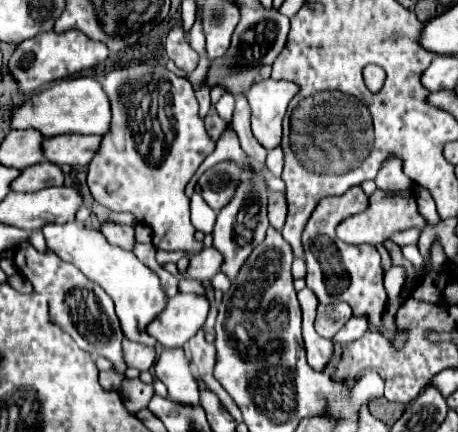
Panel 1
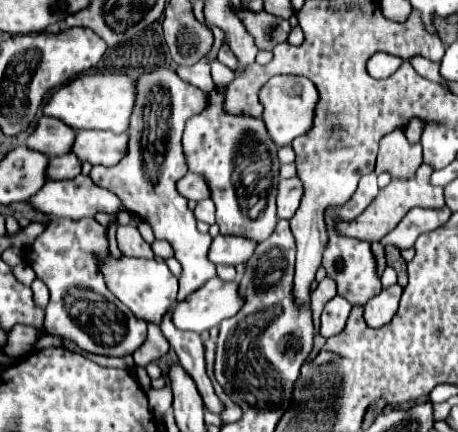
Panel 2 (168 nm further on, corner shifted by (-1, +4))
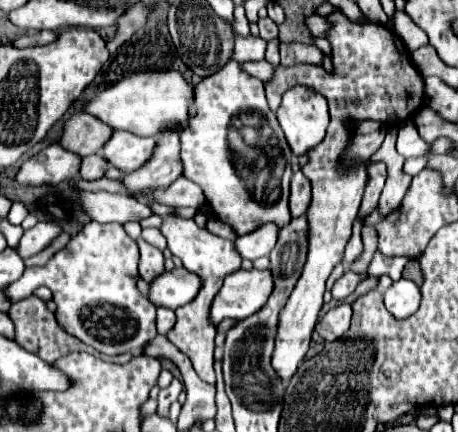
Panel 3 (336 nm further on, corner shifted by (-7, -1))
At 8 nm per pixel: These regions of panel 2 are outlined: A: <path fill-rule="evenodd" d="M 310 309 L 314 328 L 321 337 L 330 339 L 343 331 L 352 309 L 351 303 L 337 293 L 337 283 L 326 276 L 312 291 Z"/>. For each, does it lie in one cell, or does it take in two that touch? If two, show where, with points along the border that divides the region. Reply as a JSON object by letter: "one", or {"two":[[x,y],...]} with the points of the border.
{"A":{"two":[[337,295],[333,296],[323,306],[316,329]]}}

